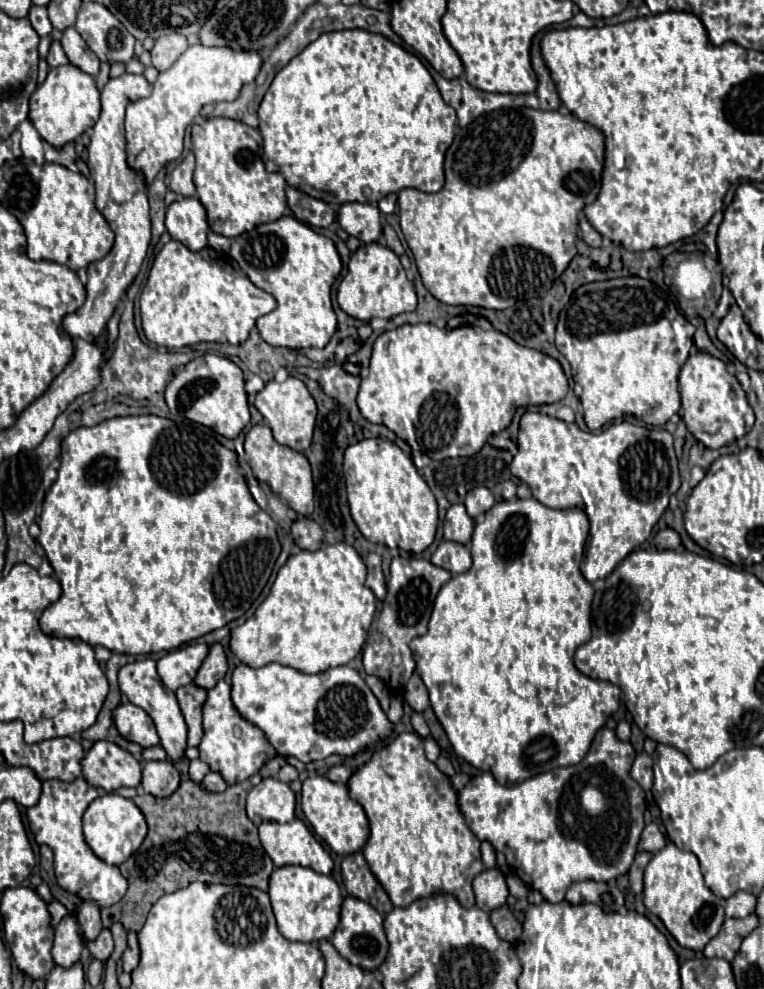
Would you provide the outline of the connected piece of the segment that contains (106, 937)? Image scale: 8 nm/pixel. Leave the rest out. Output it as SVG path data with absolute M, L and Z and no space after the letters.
M103 930L103 932L99 934L99 938L97 938L95 942L89 942L87 946L89 946L91 954L93 954L97 960L107 962L107 958L109 958L111 952L113 952L113 938L111 938L111 932L109 932L109 930Z

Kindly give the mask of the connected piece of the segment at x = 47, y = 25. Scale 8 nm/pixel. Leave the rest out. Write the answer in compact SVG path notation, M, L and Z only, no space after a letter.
M33 6L31 10L29 10L29 22L31 22L31 26L35 28L35 32L39 34L39 36L47 36L47 34L51 34L53 32L53 26L51 26L51 22L49 22L49 16L47 16L47 8L45 6Z

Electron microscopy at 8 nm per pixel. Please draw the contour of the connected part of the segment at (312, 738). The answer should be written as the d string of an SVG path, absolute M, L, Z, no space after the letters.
M241 664L233 672L231 698L239 714L267 734L277 754L295 756L303 764L325 760L333 754L351 758L363 748L381 748L395 728L371 688L349 666L309 676L283 664L263 668Z

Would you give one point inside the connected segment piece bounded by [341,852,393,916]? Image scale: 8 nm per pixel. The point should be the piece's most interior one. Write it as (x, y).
(358, 879)

